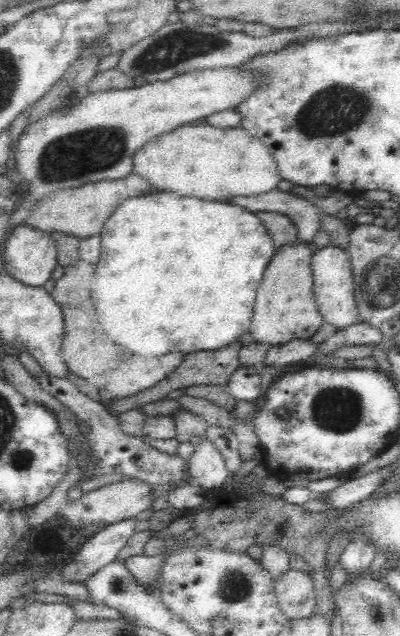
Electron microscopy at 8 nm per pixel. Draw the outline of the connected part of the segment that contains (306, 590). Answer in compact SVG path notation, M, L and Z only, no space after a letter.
M290 568L275 581L275 592L280 610L289 620L308 617L313 613L315 586L308 574Z

